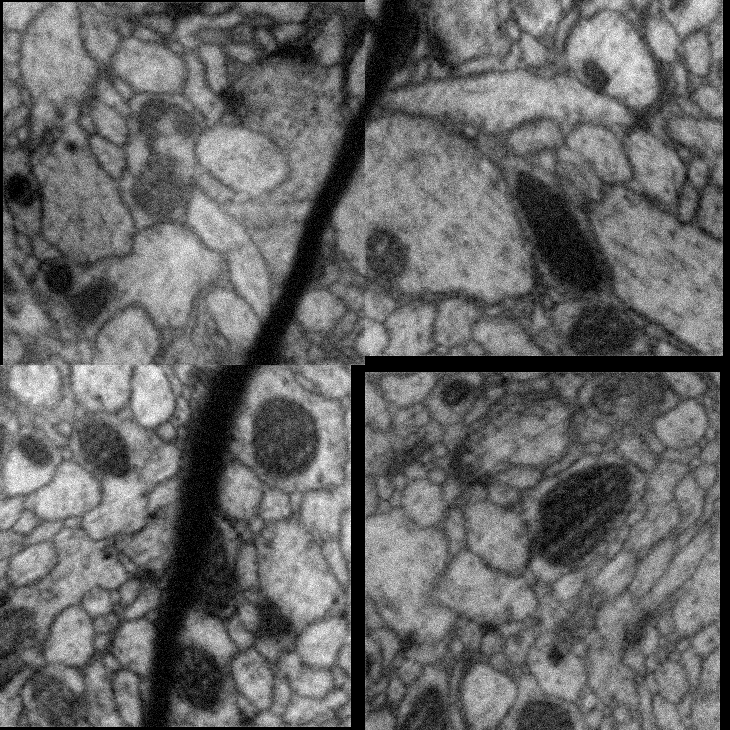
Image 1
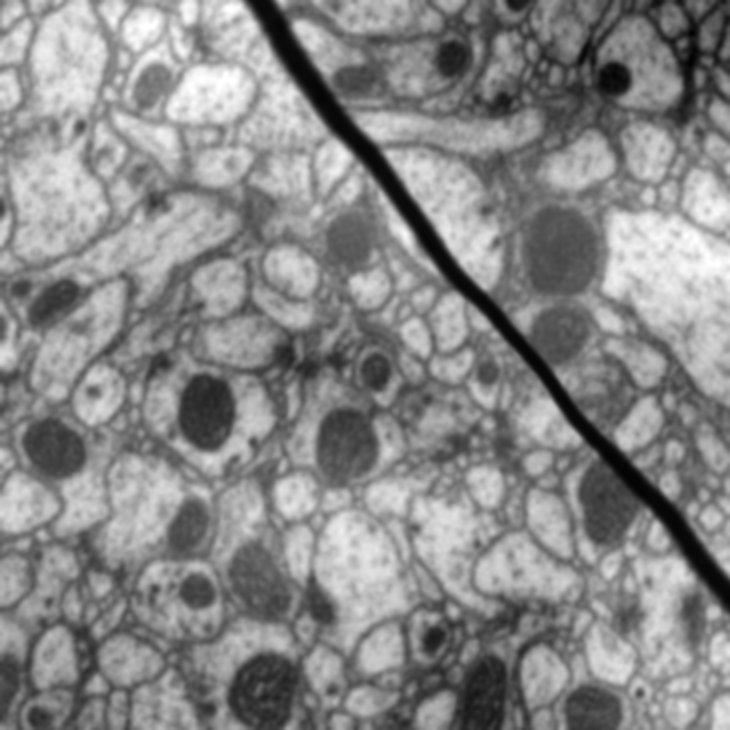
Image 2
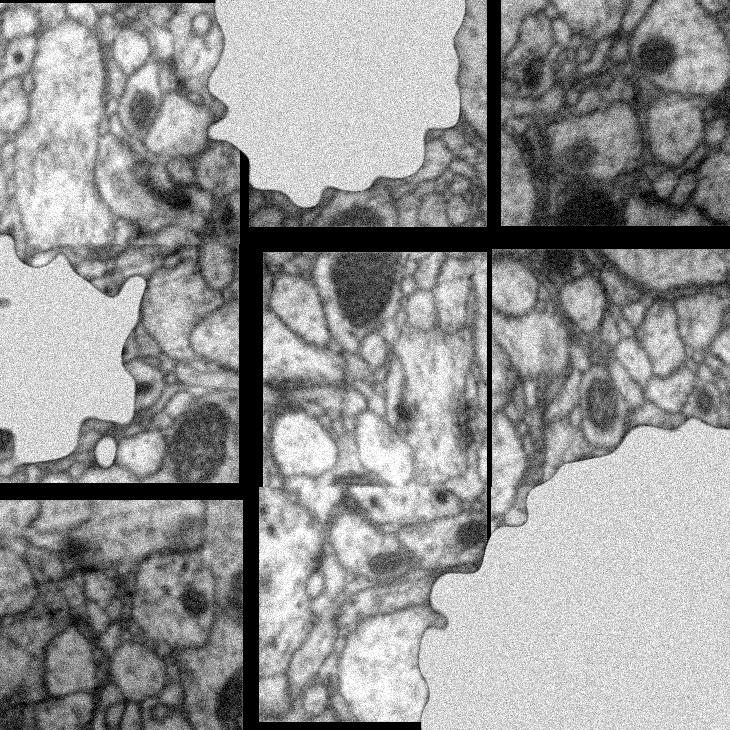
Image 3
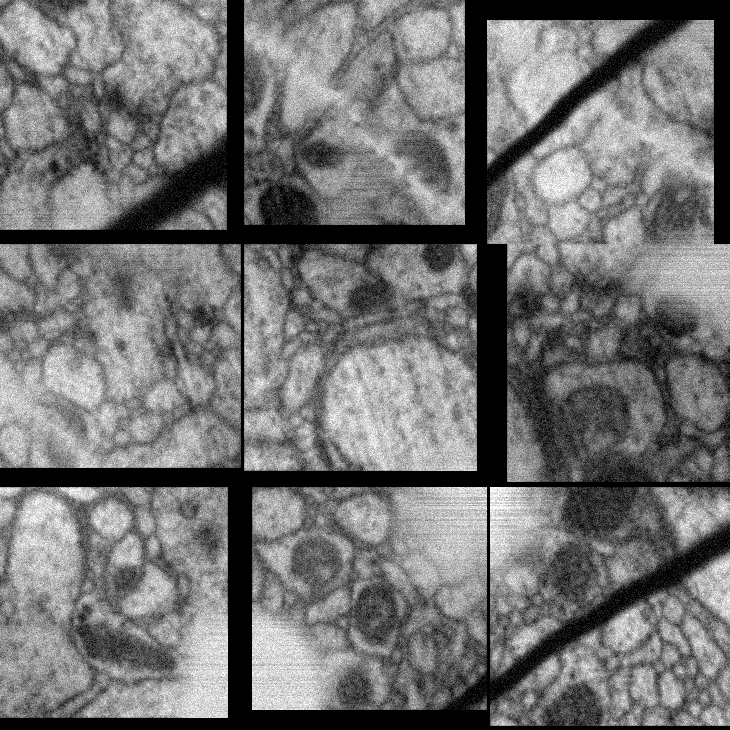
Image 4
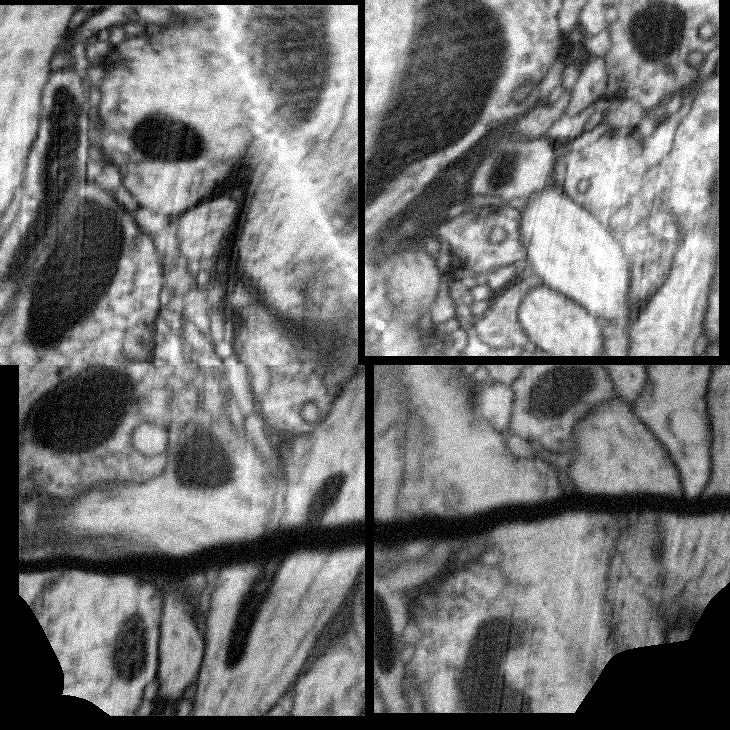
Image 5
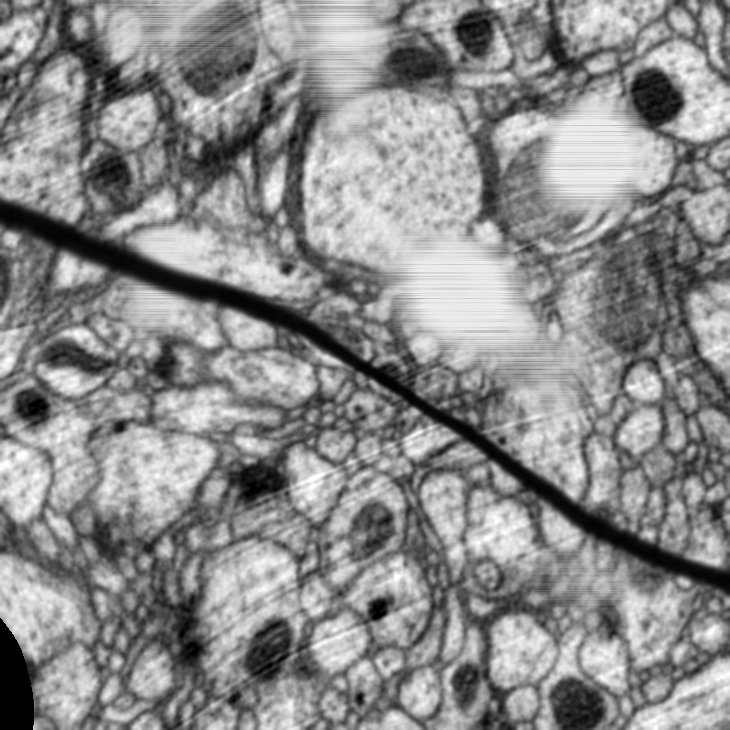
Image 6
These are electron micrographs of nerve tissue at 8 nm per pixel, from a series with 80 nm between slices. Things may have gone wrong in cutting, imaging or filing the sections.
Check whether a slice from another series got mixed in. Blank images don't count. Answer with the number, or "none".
5

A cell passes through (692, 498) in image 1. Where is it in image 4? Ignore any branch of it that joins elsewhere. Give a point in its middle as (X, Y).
(643, 682)

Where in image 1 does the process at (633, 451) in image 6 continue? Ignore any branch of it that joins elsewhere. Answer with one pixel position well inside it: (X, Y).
(683, 428)

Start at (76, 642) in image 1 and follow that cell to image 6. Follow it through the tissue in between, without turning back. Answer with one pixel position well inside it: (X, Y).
(69, 687)

